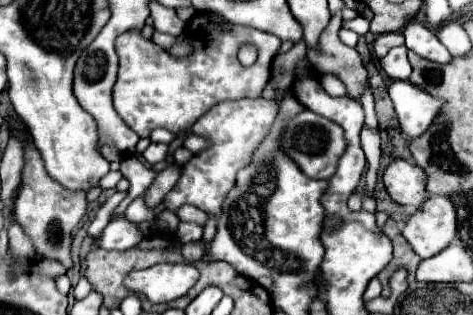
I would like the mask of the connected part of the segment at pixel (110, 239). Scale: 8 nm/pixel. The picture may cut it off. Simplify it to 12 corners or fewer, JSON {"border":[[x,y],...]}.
{"border":[[116,217],[100,235],[102,249],[130,249],[142,239],[136,223]]}

